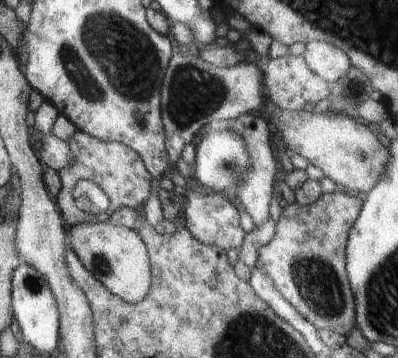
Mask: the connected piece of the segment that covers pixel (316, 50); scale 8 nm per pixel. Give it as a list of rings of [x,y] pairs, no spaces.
[[[320,40],[306,43],[303,58],[306,65],[329,84],[345,76],[352,66],[347,53]]]

